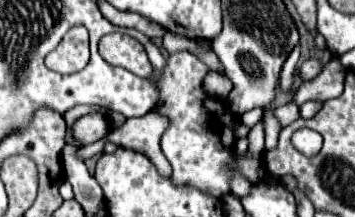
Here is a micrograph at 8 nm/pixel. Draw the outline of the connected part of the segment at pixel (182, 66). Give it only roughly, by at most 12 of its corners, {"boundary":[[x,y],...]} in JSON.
{"boundary":[[170,54],[154,110],[170,118],[160,148],[176,186],[222,198],[234,168],[238,118],[200,84],[208,66]]}

